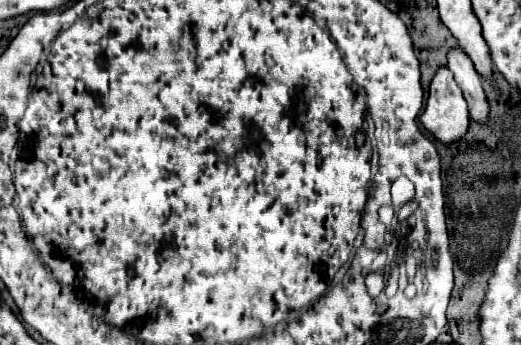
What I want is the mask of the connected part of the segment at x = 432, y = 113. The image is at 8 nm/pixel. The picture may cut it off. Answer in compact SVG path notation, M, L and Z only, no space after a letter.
M442 67L432 79L426 109L420 115L424 129L440 143L458 143L466 137L470 119L466 101L452 73Z

